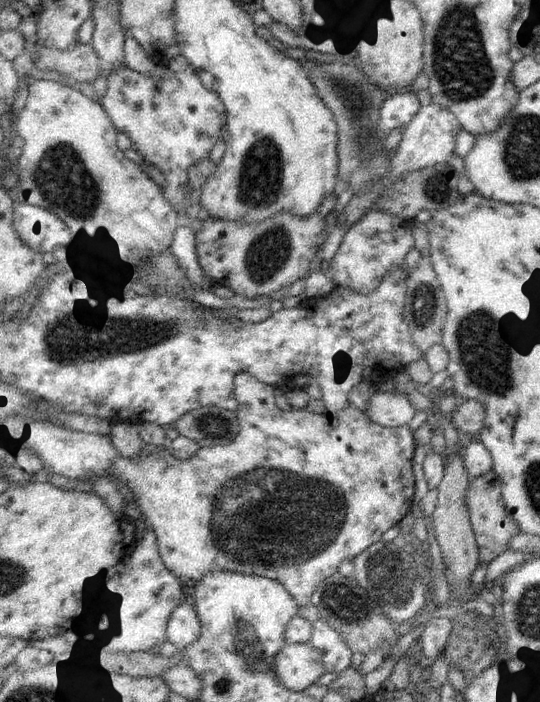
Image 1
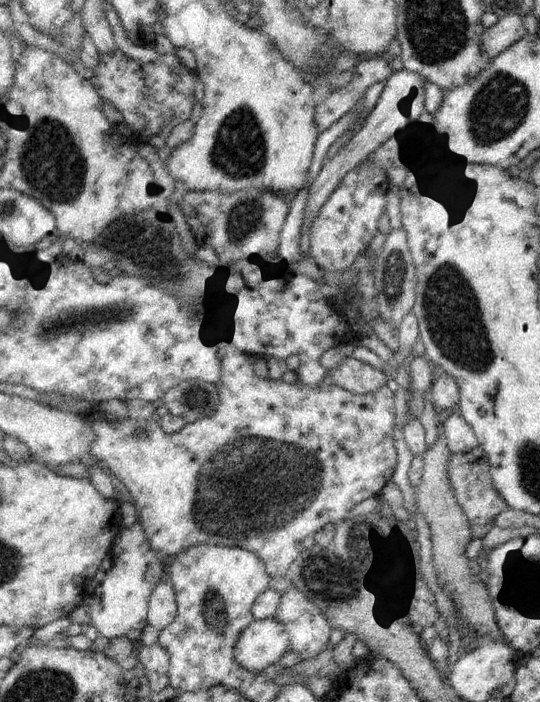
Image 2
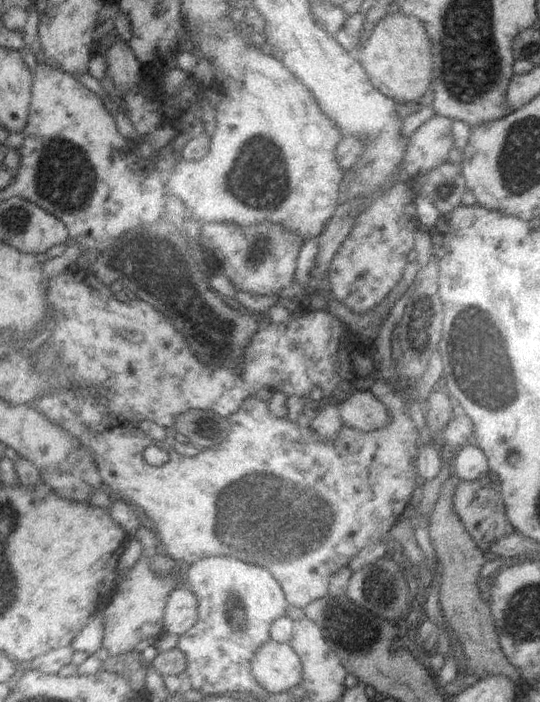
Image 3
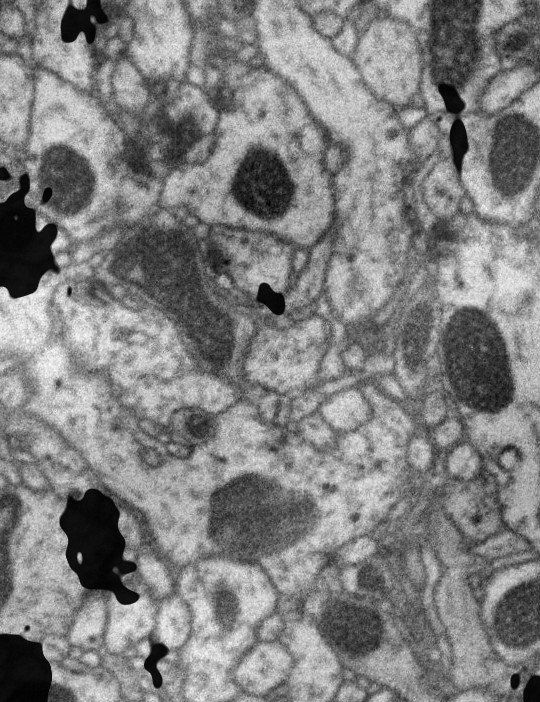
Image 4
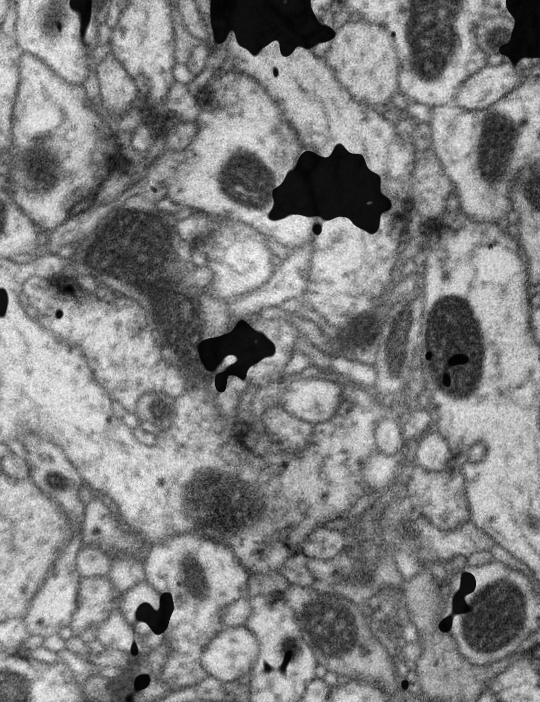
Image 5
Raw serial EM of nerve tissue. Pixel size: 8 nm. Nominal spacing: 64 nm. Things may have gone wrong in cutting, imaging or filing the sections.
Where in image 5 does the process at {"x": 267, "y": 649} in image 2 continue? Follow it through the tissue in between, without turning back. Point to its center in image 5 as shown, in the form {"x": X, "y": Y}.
{"x": 234, "y": 655}

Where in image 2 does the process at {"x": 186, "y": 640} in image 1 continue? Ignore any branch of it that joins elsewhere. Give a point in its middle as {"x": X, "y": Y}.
{"x": 164, "y": 609}

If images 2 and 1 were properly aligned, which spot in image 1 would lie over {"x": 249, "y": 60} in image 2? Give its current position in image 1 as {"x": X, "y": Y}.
{"x": 275, "y": 90}

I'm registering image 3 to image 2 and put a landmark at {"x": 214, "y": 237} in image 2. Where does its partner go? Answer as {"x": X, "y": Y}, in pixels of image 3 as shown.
{"x": 229, "y": 268}

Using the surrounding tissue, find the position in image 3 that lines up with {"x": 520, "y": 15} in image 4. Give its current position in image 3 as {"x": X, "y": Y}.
{"x": 532, "y": 22}

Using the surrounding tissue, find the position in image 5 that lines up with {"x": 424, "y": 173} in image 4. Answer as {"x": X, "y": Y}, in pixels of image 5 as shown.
{"x": 407, "y": 168}

